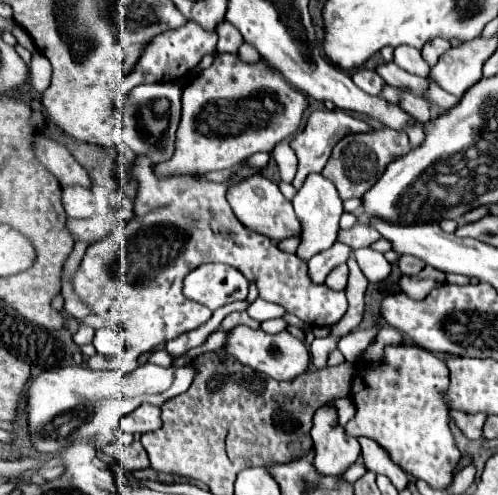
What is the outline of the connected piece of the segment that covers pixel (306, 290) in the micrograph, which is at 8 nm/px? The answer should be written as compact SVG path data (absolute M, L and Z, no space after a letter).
M137 157L137 165L133 167L133 173L137 175L137 181L139 181L137 199L135 199L135 207L133 207L133 213L135 213L133 219L127 221L127 225L125 225L121 231L111 231L107 237L103 237L103 239L99 239L97 243L89 245L87 251L85 251L85 255L83 255L83 261L81 261L79 269L77 269L77 271L73 273L73 277L71 277L71 285L73 285L75 295L91 309L93 315L97 315L97 317L101 317L101 319L105 321L105 327L117 331L117 333L123 337L125 353L131 353L131 355L139 357L141 353L147 353L147 351L151 351L151 349L155 349L155 347L159 347L159 345L163 345L163 343L167 343L167 341L171 341L171 339L177 339L179 335L183 335L183 333L187 333L187 331L193 331L193 329L197 329L197 327L201 327L205 321L209 321L211 311L209 311L209 309L203 309L199 303L187 301L187 299L183 297L183 293L181 293L185 275L187 275L191 269L197 269L197 267L203 265L203 263L217 263L217 261L219 261L219 263L227 263L227 265L239 269L249 281L255 281L255 283L257 283L257 289L259 289L259 297L261 297L261 299L281 305L287 313L297 315L301 321L305 321L305 323L309 323L309 325L329 327L329 325L337 323L337 321L345 315L345 311L347 311L345 291L331 291L327 285L315 285L315 283L311 283L309 277L307 277L307 265L305 265L303 261L299 261L299 257L279 251L279 249L275 247L275 243L273 243L269 237L263 237L263 235L259 235L259 233L255 233L255 231L243 227L243 225L237 221L237 217L231 213L231 207L229 207L229 203L227 203L227 199L225 199L225 191L227 191L227 185L229 185L231 181L227 181L227 183L207 183L207 181L197 181L195 177L181 177L181 179L177 177L177 179L159 181L159 179L153 175L153 165L147 161L147 157Z

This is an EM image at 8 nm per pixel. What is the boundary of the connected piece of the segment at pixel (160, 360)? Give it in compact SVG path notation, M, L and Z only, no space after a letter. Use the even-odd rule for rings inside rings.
M165 348L155 350L150 355L148 362L162 366L169 367L172 363L172 358Z

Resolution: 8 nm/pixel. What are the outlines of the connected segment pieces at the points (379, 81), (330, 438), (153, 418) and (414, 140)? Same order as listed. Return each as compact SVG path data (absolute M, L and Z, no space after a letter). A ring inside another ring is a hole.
M357 69L353 73L353 81L355 81L355 85L359 85L363 91L367 91L371 95L379 95L385 87L383 77L379 77L379 73L371 71L371 69Z
M327 403L313 417L313 467L321 475L341 475L353 465L361 453L355 437L347 437L337 423L337 413Z
M141 405L135 409L135 413L129 413L121 419L121 429L127 433L149 433L161 429L161 409L155 409L155 405Z
M417 121L413 125L409 125L404 131L409 137L412 148L418 147L425 140L423 125Z

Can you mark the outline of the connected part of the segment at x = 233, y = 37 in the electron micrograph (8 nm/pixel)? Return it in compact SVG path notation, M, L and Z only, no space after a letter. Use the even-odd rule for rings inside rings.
M225 21L219 27L219 43L217 43L217 49L215 49L215 56L221 53L237 53L241 43L243 43L241 33L235 27L231 27L229 21Z

